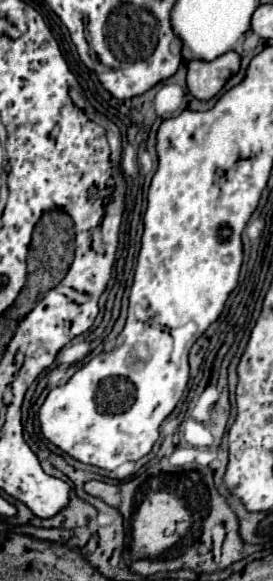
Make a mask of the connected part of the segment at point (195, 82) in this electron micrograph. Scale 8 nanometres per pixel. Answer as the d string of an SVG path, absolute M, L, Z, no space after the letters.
M228 51L220 55L216 61L188 61L188 75L186 85L190 95L200 101L212 99L224 83L238 71L240 55Z

